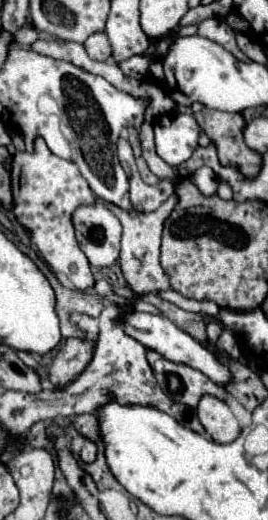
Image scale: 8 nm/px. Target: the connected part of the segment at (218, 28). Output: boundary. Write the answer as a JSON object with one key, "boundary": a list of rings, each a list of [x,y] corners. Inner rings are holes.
{"boundary":[[[211,17],[211,19],[205,19],[199,23],[199,35],[201,37],[207,37],[219,45],[223,45],[229,53],[233,53],[239,61],[251,61],[235,43],[235,33],[233,29],[227,25],[225,19],[221,17]]]}

